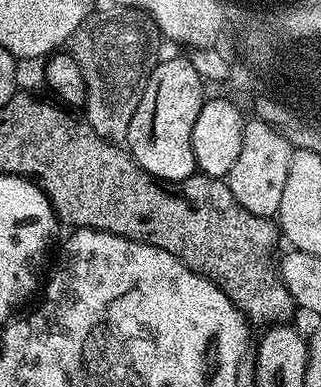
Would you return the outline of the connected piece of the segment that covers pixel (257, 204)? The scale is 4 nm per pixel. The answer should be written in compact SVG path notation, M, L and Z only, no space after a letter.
M265 121L244 122L245 130L243 131L243 145L239 147L239 159L235 159L235 167L231 167L227 178L227 184L231 195L235 195L235 203L243 207L256 217L276 218L279 211L279 203L283 203L283 187L287 184L287 170L291 167L294 146L289 146L289 141L281 133L276 133L271 126Z

